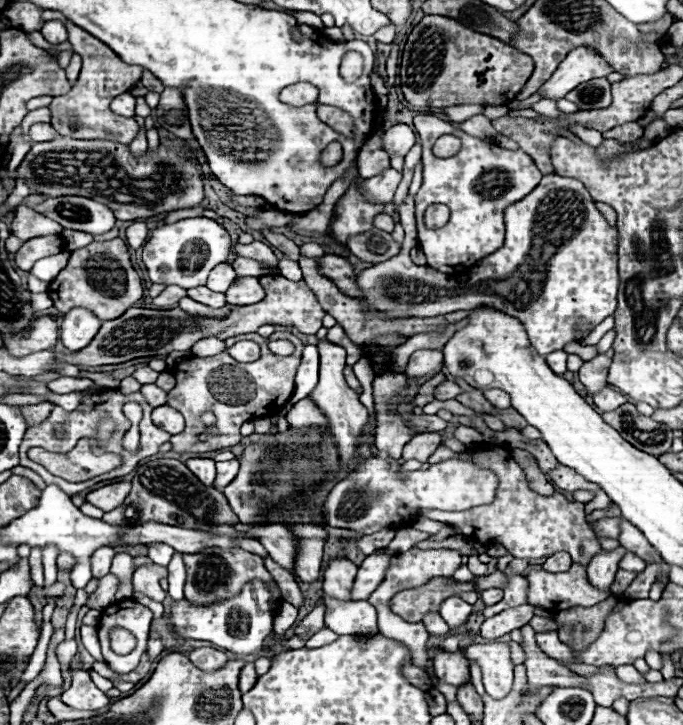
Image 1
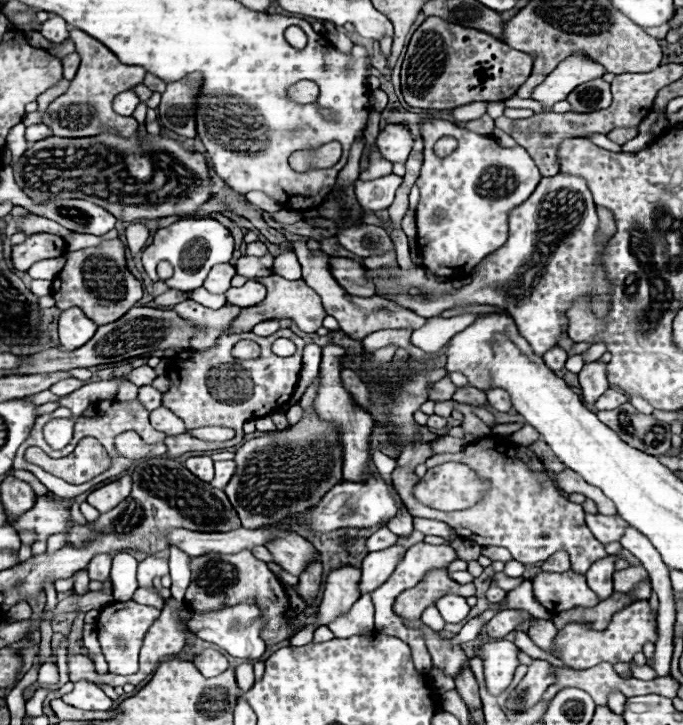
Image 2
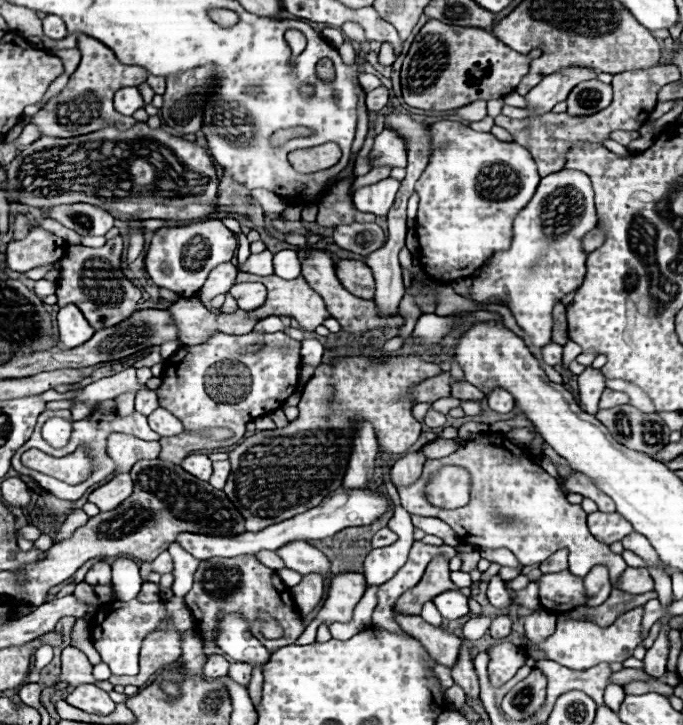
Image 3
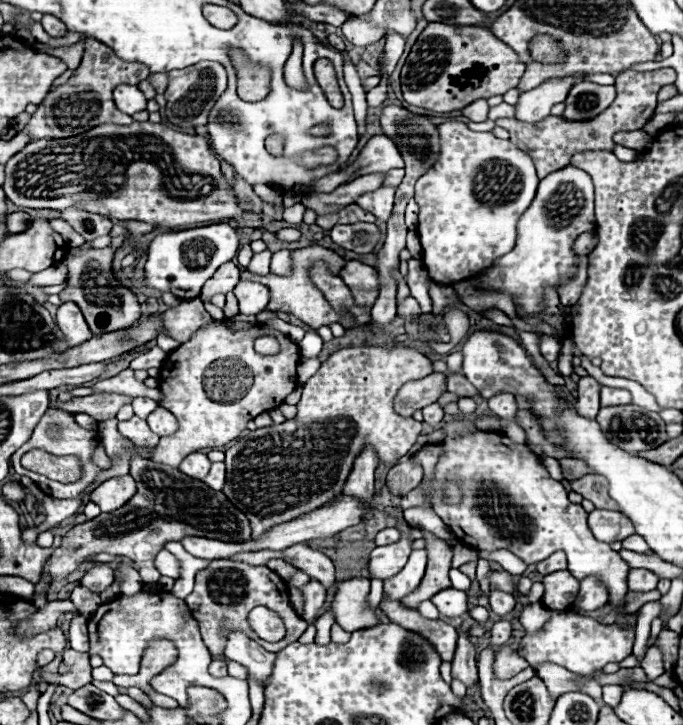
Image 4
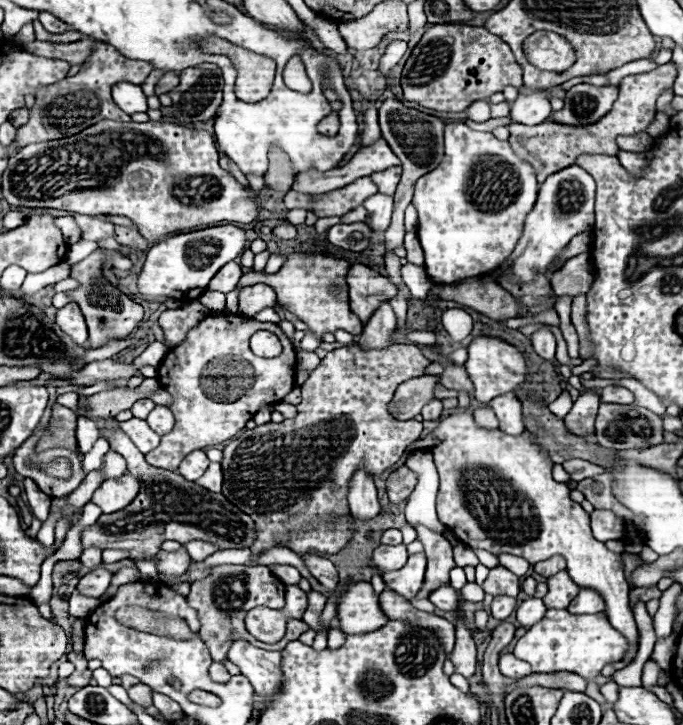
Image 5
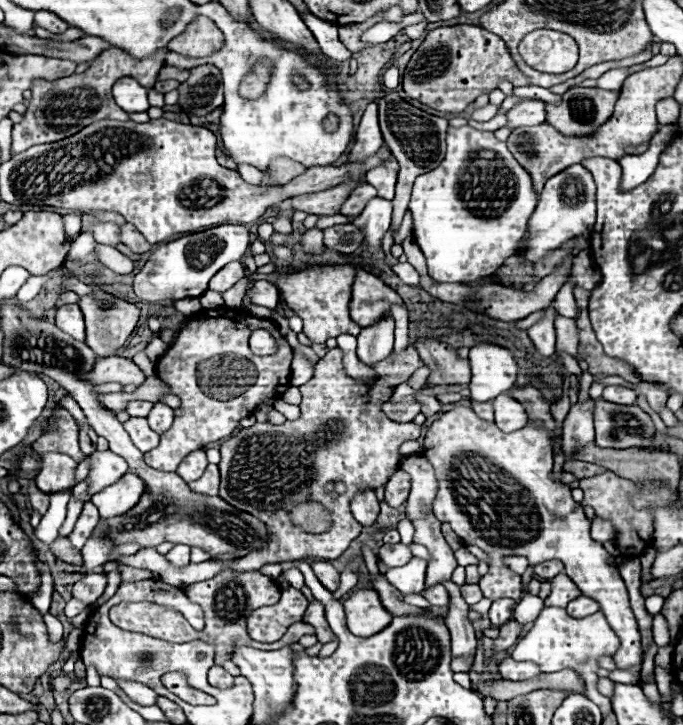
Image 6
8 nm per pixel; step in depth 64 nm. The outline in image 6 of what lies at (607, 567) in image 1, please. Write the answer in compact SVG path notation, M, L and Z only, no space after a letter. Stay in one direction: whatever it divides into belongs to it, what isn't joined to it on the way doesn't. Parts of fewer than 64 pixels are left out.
M578 596L578 598L576 598L574 602L570 602L570 606L566 608L566 612L568 612L572 618L586 618L586 616L598 612L598 610L600 610L598 604L596 604L592 598L588 598L588 596Z

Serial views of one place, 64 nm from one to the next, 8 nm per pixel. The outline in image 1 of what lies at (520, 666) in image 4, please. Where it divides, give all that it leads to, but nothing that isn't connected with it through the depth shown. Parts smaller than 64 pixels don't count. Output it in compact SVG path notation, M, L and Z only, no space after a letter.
M508 642L472 644L466 648L466 658L478 662L482 670L484 688L492 698L504 698L512 686L512 656Z

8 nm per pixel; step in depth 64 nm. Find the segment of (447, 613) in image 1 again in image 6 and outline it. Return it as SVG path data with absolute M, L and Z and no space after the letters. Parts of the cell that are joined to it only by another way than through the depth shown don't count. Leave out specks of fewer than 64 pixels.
M442 584L424 588L424 590L420 592L420 596L424 596L432 606L446 606L446 604L448 604L448 592L444 590Z

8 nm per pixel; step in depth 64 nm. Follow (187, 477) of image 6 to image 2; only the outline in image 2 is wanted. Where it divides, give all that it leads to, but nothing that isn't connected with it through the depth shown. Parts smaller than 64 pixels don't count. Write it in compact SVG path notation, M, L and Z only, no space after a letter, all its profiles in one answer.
M192 456L184 462L184 466L204 482L210 482L214 478L214 466L210 456Z

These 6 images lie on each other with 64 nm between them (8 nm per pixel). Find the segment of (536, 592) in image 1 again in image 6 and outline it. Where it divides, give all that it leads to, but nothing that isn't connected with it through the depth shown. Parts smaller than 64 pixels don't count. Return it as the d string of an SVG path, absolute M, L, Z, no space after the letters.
M558 574L558 578L552 580L552 592L550 596L544 600L546 606L558 606L558 608L566 608L568 602L572 602L574 598L578 598L582 592L578 590L578 586L574 586L574 582L566 576L566 574Z

